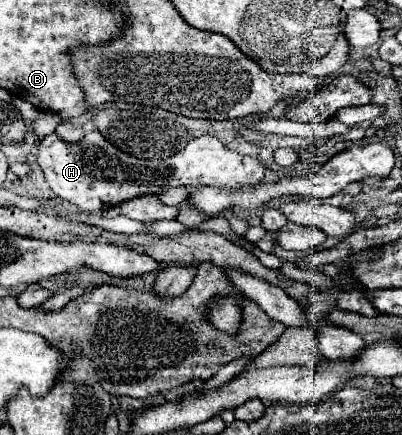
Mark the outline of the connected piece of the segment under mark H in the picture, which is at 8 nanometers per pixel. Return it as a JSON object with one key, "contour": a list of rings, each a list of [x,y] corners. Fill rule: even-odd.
{"contour":[[[98,130],[86,134],[78,146],[70,146],[60,140],[56,134],[48,134],[40,140],[38,146],[38,164],[54,190],[56,196],[76,204],[82,212],[96,212],[116,206],[124,200],[144,194],[156,194],[158,190],[168,190],[176,186],[236,186],[236,184],[258,184],[264,180],[266,166],[252,158],[242,156],[226,148],[214,136],[192,138],[182,150],[170,158],[136,158],[114,148],[108,140],[102,138]]]}

